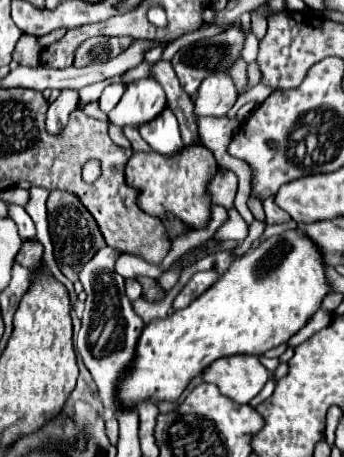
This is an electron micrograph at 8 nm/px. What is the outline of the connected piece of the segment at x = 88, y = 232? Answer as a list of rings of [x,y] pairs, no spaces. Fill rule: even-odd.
[[[51,190],[47,200],[47,214],[49,214],[49,230],[51,230],[51,240],[55,246],[55,260],[59,264],[59,270],[71,282],[77,282],[79,270],[105,246],[105,238],[91,212],[81,204],[79,198],[75,198],[73,192]]]

